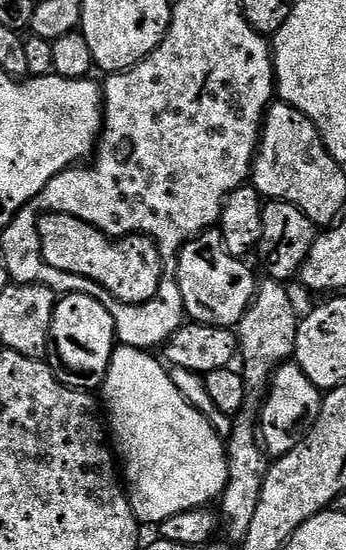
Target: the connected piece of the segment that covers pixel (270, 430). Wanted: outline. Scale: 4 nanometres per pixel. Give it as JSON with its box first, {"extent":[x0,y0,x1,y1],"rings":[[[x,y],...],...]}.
{"extent":[260,363,322,458],"rings":[[[295,363],[280,366],[272,376],[268,398],[260,412],[260,439],[273,458],[285,457],[303,439],[318,419],[322,404],[322,390],[306,377],[306,371]]]}

